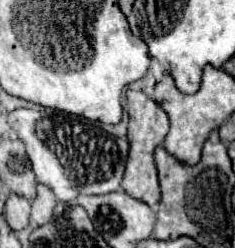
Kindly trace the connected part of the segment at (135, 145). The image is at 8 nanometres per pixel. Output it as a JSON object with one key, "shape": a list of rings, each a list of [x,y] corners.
{"shape":[[[128,91],[126,93],[126,103],[128,103],[128,141],[130,141],[130,155],[128,155],[128,165],[126,165],[126,175],[122,179],[122,189],[150,207],[156,207],[160,201],[160,185],[158,185],[158,171],[154,163],[154,149],[164,141],[168,129],[170,129],[170,119],[166,111],[144,91]]]}

